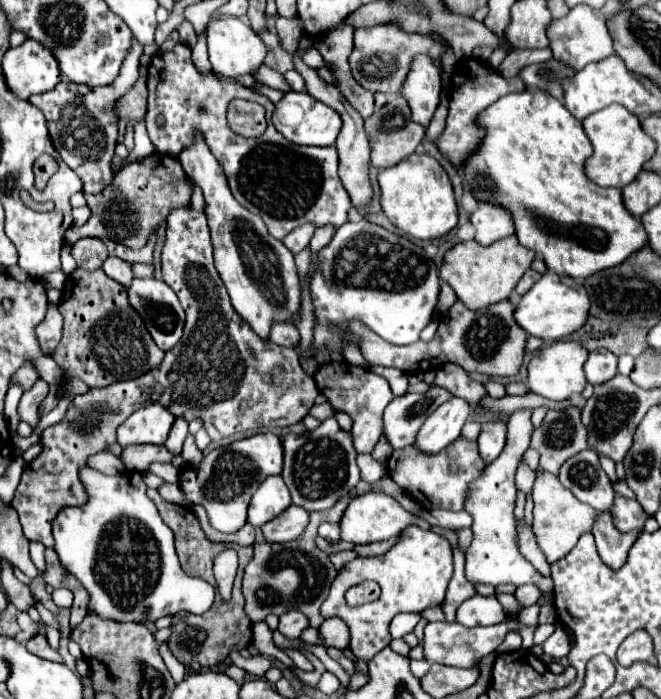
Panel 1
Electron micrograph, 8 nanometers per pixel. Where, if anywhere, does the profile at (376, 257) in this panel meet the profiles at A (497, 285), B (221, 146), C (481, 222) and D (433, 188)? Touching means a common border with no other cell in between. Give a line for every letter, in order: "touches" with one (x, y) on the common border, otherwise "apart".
A: touches (438, 271)
B: touches (341, 226)
C: apart
D: touches (409, 237)

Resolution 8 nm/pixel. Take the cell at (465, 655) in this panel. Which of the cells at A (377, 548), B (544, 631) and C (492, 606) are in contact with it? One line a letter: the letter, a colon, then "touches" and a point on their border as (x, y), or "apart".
A: apart
B: touches (533, 635)
C: touches (480, 625)

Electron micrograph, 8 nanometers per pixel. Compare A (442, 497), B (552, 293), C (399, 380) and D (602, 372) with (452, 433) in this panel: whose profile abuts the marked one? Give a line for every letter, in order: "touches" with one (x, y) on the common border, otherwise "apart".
A: touches (438, 451)
B: apart
C: apart
D: apart

